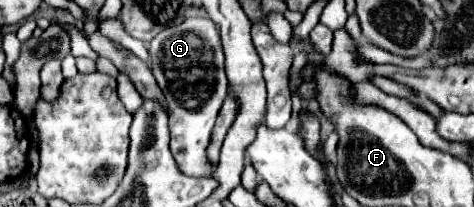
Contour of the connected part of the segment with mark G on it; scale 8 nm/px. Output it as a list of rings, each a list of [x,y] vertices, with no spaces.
[[[188,17],[180,25],[162,29],[150,41],[148,53],[148,67],[170,109],[170,149],[178,169],[188,177],[210,177],[212,165],[206,159],[206,147],[216,115],[228,95],[220,31],[210,17]]]

